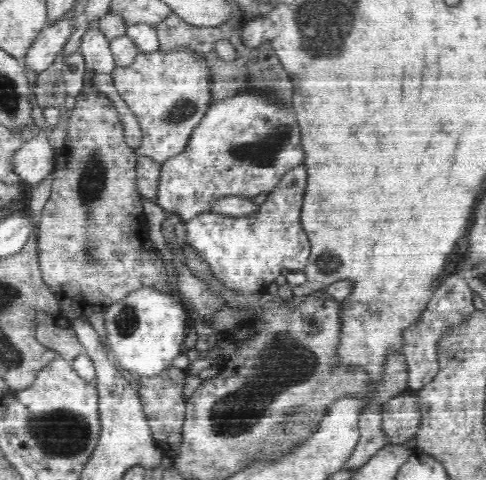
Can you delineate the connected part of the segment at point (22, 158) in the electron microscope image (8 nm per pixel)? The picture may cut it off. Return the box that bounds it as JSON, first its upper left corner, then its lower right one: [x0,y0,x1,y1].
[12,132,56,186]

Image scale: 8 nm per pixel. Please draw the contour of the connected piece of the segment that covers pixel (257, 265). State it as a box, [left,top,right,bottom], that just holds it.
[185,165,311,295]

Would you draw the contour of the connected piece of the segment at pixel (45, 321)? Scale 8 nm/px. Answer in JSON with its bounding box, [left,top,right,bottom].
[35,311,86,361]

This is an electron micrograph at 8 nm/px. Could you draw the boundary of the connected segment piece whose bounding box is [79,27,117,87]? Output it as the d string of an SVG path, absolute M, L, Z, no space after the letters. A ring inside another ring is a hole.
M99 27L89 28L84 34L79 46L85 62L85 82L93 86L94 78L101 74L111 74L117 67L109 45L109 40Z

